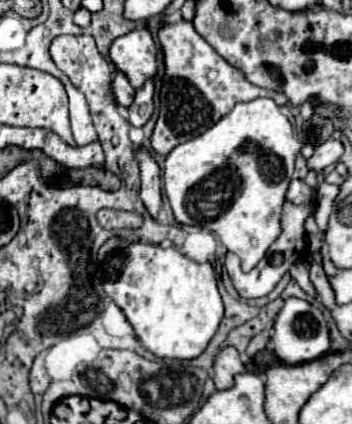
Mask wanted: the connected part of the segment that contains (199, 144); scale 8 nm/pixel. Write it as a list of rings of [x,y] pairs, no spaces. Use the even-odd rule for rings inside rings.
[[[255,99],[249,103],[237,103],[231,113],[221,117],[211,129],[187,143],[177,145],[169,153],[163,171],[163,187],[177,223],[195,225],[217,233],[221,243],[231,253],[239,255],[243,271],[251,271],[281,233],[281,209],[299,151],[301,145],[293,133],[293,127],[275,101]]]

